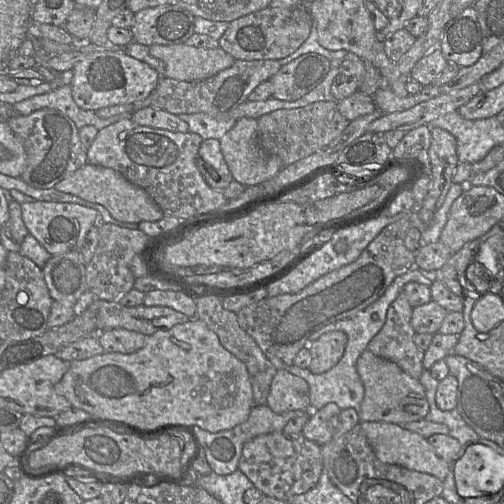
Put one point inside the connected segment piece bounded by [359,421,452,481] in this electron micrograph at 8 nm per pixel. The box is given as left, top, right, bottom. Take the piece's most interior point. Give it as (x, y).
(392, 444)

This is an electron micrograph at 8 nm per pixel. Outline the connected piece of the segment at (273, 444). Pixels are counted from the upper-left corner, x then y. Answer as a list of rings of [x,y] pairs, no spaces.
[[[283,432],[260,435],[244,444],[238,470],[265,496],[288,500],[306,493],[318,483],[323,470],[322,447],[303,434],[291,437]]]

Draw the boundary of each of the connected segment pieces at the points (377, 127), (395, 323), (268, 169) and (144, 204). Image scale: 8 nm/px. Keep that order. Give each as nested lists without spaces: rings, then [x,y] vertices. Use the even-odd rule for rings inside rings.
[[[481,81],[460,90],[442,94],[416,106],[394,113],[384,113],[368,127],[368,132],[384,133],[400,130],[410,131],[447,113],[455,112],[472,98],[482,94]]]
[[[402,291],[393,301],[387,311],[386,321],[380,331],[369,342],[367,349],[374,355],[392,361],[410,376],[419,379],[424,367],[424,352],[414,342],[414,330],[411,324],[413,307]]]
[[[248,117],[238,119],[234,126],[219,140],[223,157],[233,179],[245,187],[258,185],[273,178],[284,167],[276,155],[266,154],[258,142],[258,120]]]
[[[86,163],[58,182],[54,188],[61,192],[76,195],[84,200],[101,204],[114,218],[122,222],[157,221],[164,216],[162,209],[144,189],[133,184],[112,168]]]

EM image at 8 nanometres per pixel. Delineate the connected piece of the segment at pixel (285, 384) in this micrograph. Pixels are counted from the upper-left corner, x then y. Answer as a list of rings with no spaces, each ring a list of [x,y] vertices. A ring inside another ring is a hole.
[[[286,369],[275,374],[267,398],[268,407],[275,413],[311,409],[309,384]]]

